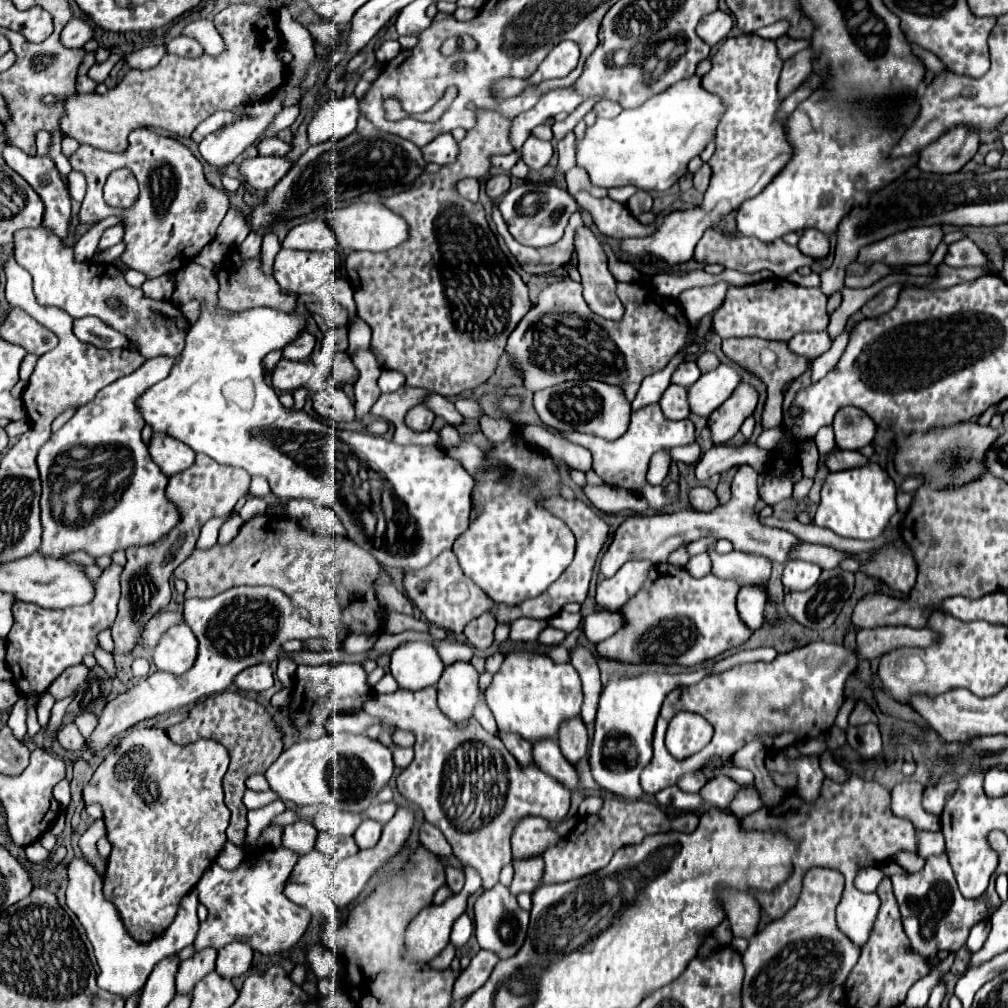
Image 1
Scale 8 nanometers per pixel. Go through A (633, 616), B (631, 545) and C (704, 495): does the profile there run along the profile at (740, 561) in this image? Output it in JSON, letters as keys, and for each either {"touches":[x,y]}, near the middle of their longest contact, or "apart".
{"A":{"touches":[726,578]},"B":{"touches":[754,553]},"C":"apart"}

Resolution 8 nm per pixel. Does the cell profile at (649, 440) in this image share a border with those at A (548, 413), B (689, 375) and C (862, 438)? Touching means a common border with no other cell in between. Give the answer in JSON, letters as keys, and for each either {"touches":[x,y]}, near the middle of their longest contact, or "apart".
{"A":{"touches":[602,437]},"B":"apart","C":"apart"}

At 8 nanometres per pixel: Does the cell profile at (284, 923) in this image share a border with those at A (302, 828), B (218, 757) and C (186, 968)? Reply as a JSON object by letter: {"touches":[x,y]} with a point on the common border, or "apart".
{"A":{"touches":[290,850]},"B":{"touches":[203,874]},"C":{"touches":[206,947]}}

